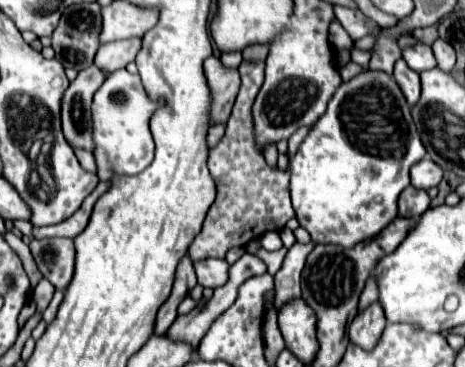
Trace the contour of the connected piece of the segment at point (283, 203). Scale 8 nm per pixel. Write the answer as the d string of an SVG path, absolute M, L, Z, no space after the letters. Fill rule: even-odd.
M242 61L240 67L242 87L238 99L234 103L232 115L226 123L226 133L216 147L210 149L208 169L216 181L218 197L210 207L204 227L198 237L192 241L188 255L192 261L218 257L224 259L226 251L232 247L246 247L256 235L264 235L270 229L280 231L288 219L294 217L294 209L290 205L288 191L288 171L282 173L266 165L264 157L256 153L256 145L252 141L252 103L260 91L264 79L264 61Z

